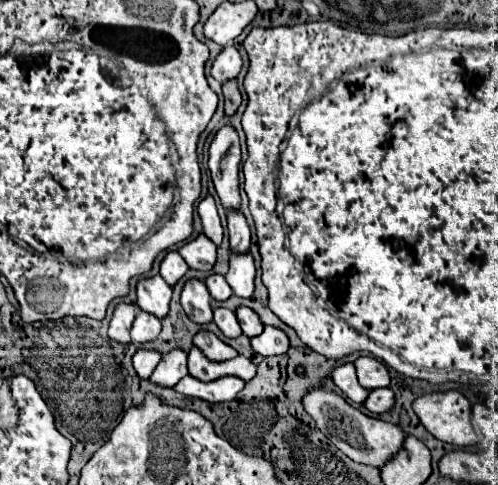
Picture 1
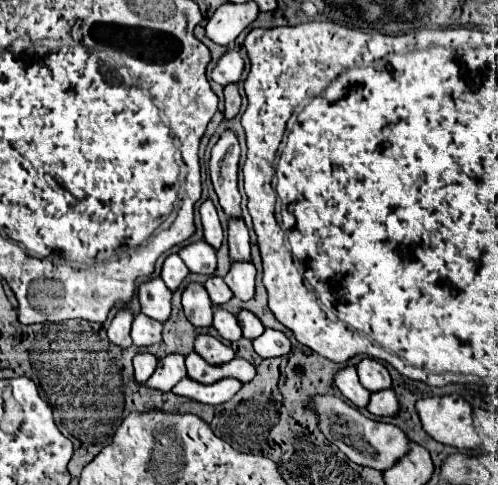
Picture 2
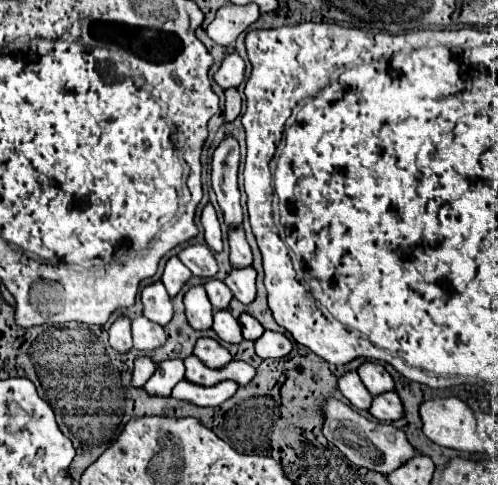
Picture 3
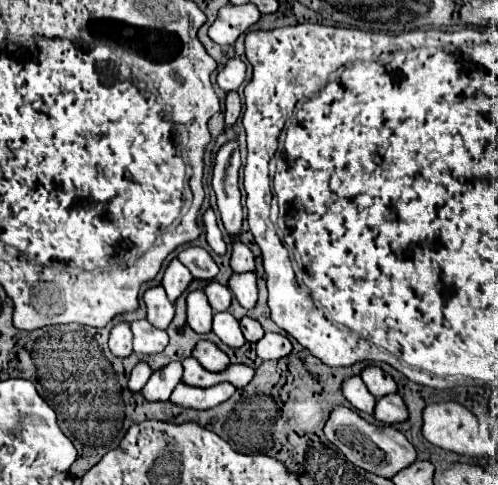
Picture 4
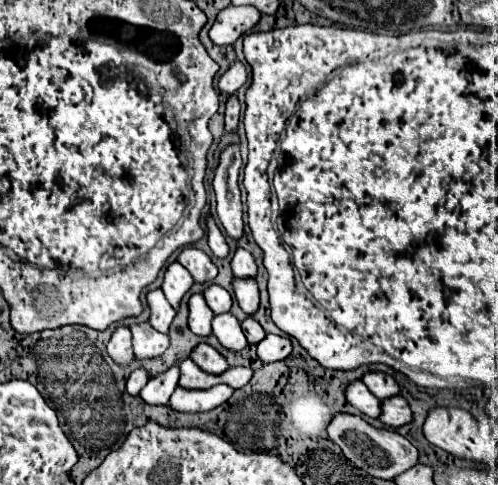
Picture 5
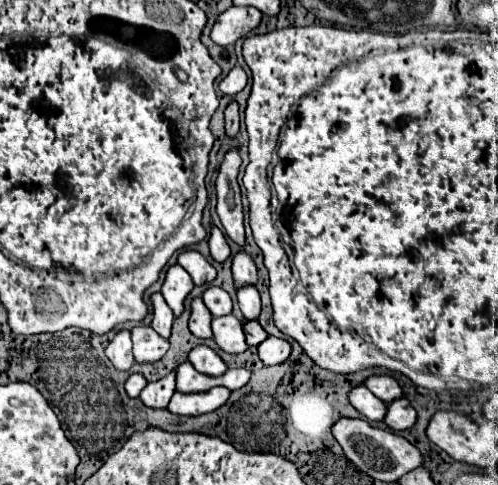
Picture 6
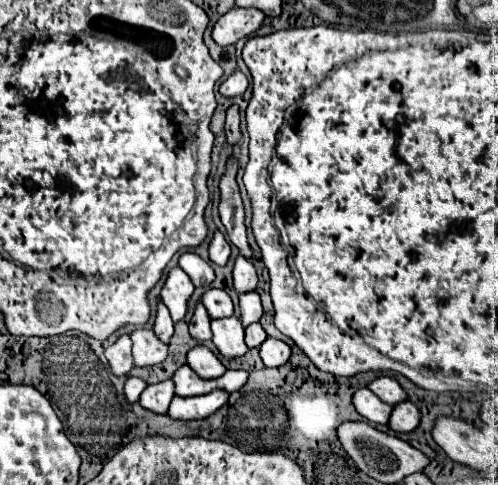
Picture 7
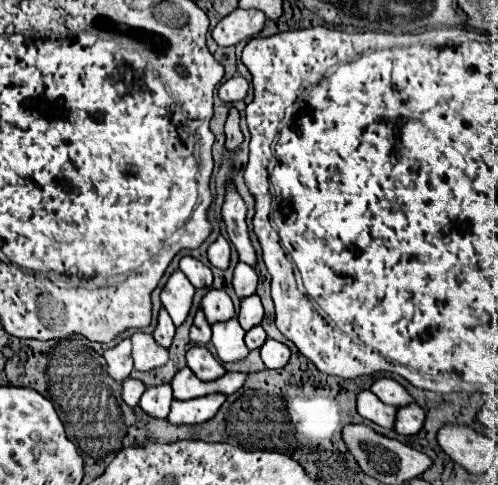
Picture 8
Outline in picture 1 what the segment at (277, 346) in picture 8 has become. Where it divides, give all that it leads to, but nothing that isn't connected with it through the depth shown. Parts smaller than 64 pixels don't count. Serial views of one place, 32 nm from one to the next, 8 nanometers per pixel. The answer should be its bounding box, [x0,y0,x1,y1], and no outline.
[252,326,290,356]

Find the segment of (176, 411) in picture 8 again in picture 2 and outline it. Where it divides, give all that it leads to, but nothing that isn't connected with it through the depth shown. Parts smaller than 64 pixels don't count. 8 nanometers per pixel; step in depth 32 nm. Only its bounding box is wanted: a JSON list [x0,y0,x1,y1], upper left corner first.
[172,378,242,406]

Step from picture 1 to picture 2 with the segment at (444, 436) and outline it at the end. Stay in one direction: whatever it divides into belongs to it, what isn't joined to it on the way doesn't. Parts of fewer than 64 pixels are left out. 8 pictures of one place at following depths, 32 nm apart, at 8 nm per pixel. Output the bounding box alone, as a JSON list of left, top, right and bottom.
[416,396,482,450]

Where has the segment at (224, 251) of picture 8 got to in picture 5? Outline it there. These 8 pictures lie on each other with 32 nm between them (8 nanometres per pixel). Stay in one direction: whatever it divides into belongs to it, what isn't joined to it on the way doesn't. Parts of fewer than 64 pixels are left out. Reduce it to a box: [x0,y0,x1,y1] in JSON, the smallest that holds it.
[208,216,230,258]

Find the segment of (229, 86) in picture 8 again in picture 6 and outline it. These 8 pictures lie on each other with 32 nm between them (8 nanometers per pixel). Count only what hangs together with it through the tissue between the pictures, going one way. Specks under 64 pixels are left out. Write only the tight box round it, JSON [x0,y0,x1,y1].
[218,66,246,96]

